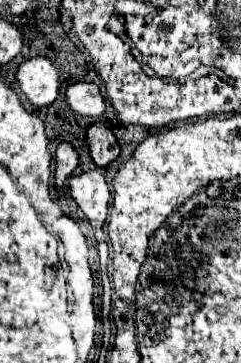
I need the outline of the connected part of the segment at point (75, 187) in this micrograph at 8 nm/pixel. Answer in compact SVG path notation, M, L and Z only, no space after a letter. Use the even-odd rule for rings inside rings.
M87 170L77 176L71 176L69 194L79 204L85 218L93 224L95 238L99 242L97 248L99 248L99 256L101 256L101 266L105 266L108 264L110 254L107 238L103 232L105 214L107 214L107 206L111 200L109 184L99 170Z

